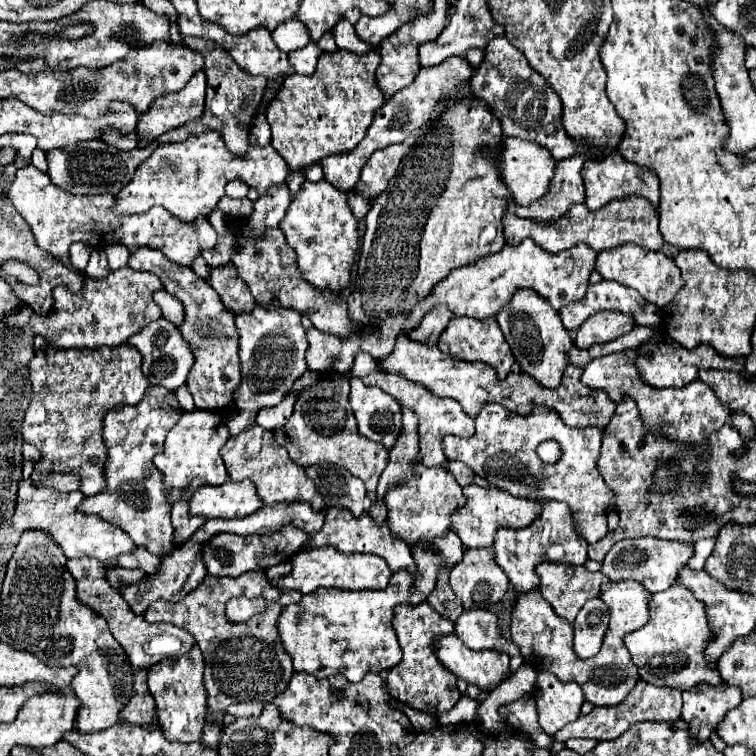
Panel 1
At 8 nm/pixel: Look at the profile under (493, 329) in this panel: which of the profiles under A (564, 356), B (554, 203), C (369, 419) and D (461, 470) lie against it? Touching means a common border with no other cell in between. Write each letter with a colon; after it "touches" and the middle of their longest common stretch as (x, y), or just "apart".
A: touches (506, 341)
B: apart
C: apart
D: apart

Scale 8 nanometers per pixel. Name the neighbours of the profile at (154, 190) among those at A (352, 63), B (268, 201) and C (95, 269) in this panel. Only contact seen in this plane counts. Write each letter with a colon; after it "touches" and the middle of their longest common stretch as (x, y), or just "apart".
A: touches (281, 157)
B: touches (272, 186)
C: apart

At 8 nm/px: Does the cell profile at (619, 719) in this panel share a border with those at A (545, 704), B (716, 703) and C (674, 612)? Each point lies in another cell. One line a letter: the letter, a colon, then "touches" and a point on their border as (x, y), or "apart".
A: touches (565, 725)
B: touches (682, 704)
C: touches (660, 685)

